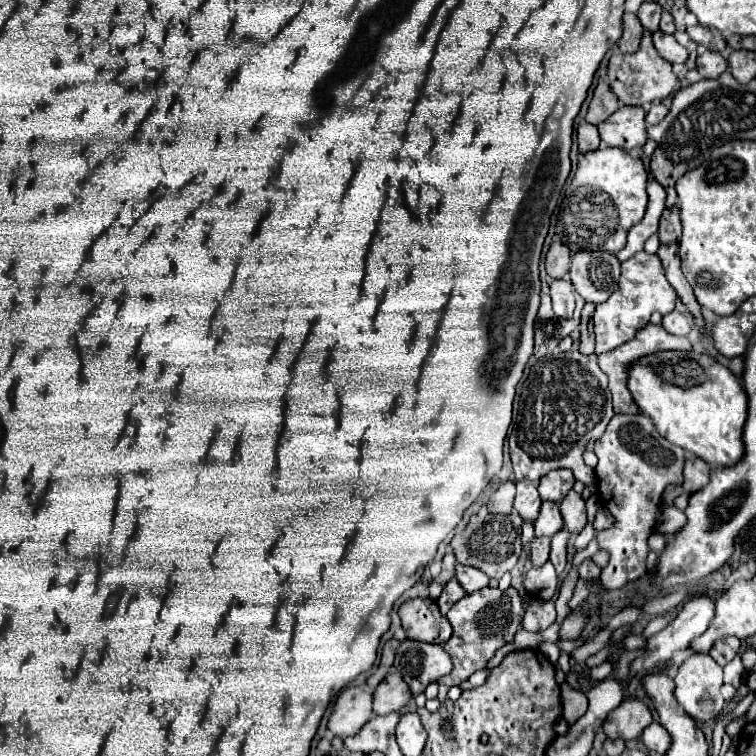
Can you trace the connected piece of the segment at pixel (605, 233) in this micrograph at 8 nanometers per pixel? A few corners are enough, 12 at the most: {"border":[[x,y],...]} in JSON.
{"border":[[620,148],[578,156],[556,234],[616,254],[644,218],[646,168]]}

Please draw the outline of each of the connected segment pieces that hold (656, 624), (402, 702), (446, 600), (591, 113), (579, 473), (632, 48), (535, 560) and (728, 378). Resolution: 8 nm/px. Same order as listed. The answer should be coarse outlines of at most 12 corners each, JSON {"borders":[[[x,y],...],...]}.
{"borders":[[[664,614],[652,618],[644,638],[650,638],[654,632],[662,630],[674,614]],[[390,672],[374,690],[374,714],[386,716],[406,706],[410,688]],[[456,578],[444,586],[436,600],[440,612],[446,612],[466,592]],[[600,80],[586,122],[598,126],[620,108],[610,86]],[[578,350],[520,380],[510,426],[514,508],[534,522],[538,482],[582,460],[612,420],[608,378]],[[624,12],[622,52],[636,52],[642,40],[644,26],[636,14]],[[550,538],[532,540],[532,564],[542,566],[550,556]],[[660,352],[628,388],[672,444],[742,460],[748,398],[708,354]]]}

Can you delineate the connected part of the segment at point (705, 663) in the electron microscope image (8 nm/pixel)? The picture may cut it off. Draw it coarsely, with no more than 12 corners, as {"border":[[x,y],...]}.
{"border":[[692,654],[674,678],[676,700],[696,722],[722,708],[722,668]]}

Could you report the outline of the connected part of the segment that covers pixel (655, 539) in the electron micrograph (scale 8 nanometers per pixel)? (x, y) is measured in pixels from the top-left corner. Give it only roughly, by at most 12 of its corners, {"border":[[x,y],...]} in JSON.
{"border":[[652,534],[648,540],[650,550],[662,554],[668,546],[668,536]]}

